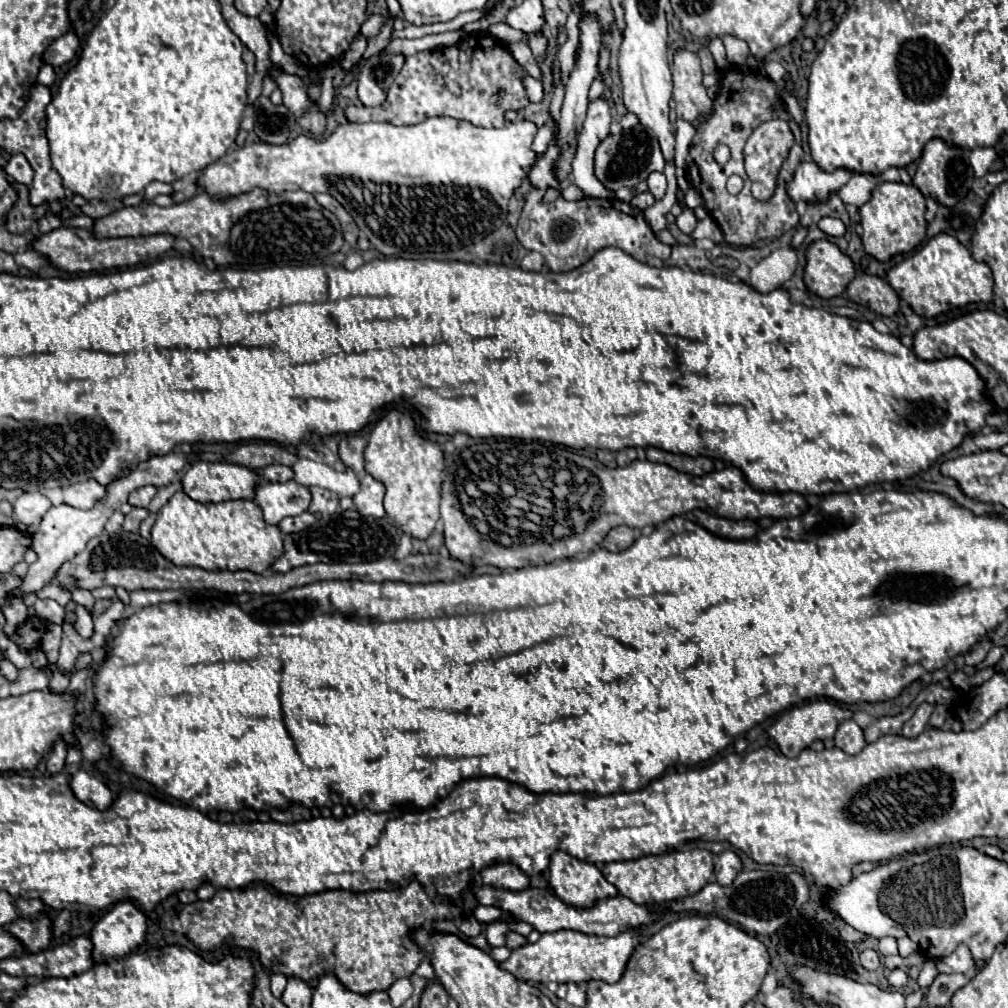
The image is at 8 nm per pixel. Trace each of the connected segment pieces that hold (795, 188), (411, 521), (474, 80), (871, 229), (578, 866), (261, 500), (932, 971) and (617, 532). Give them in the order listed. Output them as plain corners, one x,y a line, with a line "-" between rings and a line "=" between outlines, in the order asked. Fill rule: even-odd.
803,162
797,166
793,180
787,184
787,192
795,202
817,202
825,200
831,192
847,184
851,176
853,174
843,168
835,172
825,172
815,162
=
391,410
377,422
365,448
365,470
385,486
385,512
395,526
413,538
425,540
435,530
439,520
439,492
443,472
443,452
435,442
427,442
415,432
413,420
397,410
=
487,32
467,34
453,46
439,46
423,50
405,58
403,70
393,80
387,100
379,108
349,106
349,122
389,122
395,126
411,126
429,116
451,116
469,120
475,126
501,128
507,110
521,110
529,106
529,98
521,78
527,70
513,58
507,44
499,42
-
499,90
505,90
501,96
=
883,182
875,186
873,198
859,208
859,214
863,226
861,240
865,252
877,258
879,262
889,262
897,254
911,252
925,238
925,198
913,184
=
555,852
549,864
549,886
575,908
591,908
599,900
617,896
617,888
589,862
581,862
567,852
=
295,480
283,484
263,482
257,486
255,502
261,506
267,524
279,524
287,516
303,514
309,508
311,494
307,486
301,486
=
925,962
923,968
921,968
921,974
919,974
919,978
917,978
919,986
921,986
921,988
927,988
927,986
935,980
937,974
939,974
939,970
937,970
935,962
=
617,526
617,528
613,528
605,536
605,540
601,542
601,546
607,548
607,550
611,550
611,552
621,552
621,550
629,548
635,542
635,538
637,538
637,532
633,528
629,528
629,526

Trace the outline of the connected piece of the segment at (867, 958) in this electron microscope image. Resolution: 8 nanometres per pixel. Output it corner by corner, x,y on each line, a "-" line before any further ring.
867,948
867,950
863,950
861,952
861,964
863,964
863,968
867,968
867,970
877,970
879,968
879,954
875,952
875,950
871,950
871,948

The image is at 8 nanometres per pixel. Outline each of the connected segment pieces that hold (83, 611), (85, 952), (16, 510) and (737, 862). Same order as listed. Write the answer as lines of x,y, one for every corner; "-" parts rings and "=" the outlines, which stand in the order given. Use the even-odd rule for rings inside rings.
77,604
75,608
75,628
77,632
83,636
83,638
91,638
93,636
93,620
91,620
91,614
87,608
83,608
81,604
=
85,936
85,944
79,944
79,942
73,942
73,962
71,958
67,960
67,970
71,974
71,968
73,968
73,974
81,974
81,970
89,970
93,966
93,956
91,956
91,940
=
33,492
33,494
21,494
13,504
13,514
19,522
25,526
37,526
43,514
51,508
51,502
47,496
=
725,850
725,852
719,856
717,864
715,864
715,878
717,878
719,884
727,886
727,884
731,884
731,880
735,880
735,876
737,876
741,870
743,870
741,858
739,858
735,852

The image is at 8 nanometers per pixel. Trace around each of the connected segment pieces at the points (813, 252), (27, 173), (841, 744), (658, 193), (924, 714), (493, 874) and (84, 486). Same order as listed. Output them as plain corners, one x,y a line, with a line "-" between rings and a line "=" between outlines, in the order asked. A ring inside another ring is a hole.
815,240
805,252
805,286
821,296
841,296
847,284
855,278
855,268
849,256
845,256
833,242
=
13,154
9,160
7,160
7,166
5,166
5,172
15,178
17,182
21,184
27,184
31,186
33,182
33,168
29,166
27,158
23,154
=
845,720
837,734
835,734
835,746
841,748
847,754
857,754
863,746
865,746
865,738
863,738
863,730
857,726
855,720
=
651,172
651,176
647,176
647,184
649,184
649,192
653,192
653,196
659,200
663,198
665,190
667,190
667,180
663,172
=
927,702
919,704
917,710
915,710
915,714
911,716
911,720
907,720
907,722
903,724
901,736
905,736
905,738
915,738
915,736
919,736
919,734
927,728
927,722
929,722
931,712
933,712
933,706
931,706
931,704
927,704
=
493,864
481,872
481,882
503,890
525,890
529,886
529,876
515,864
=
85,480
79,484
71,484
63,488
63,502
77,506
77,508
93,508
105,496
107,488
101,486
97,480

